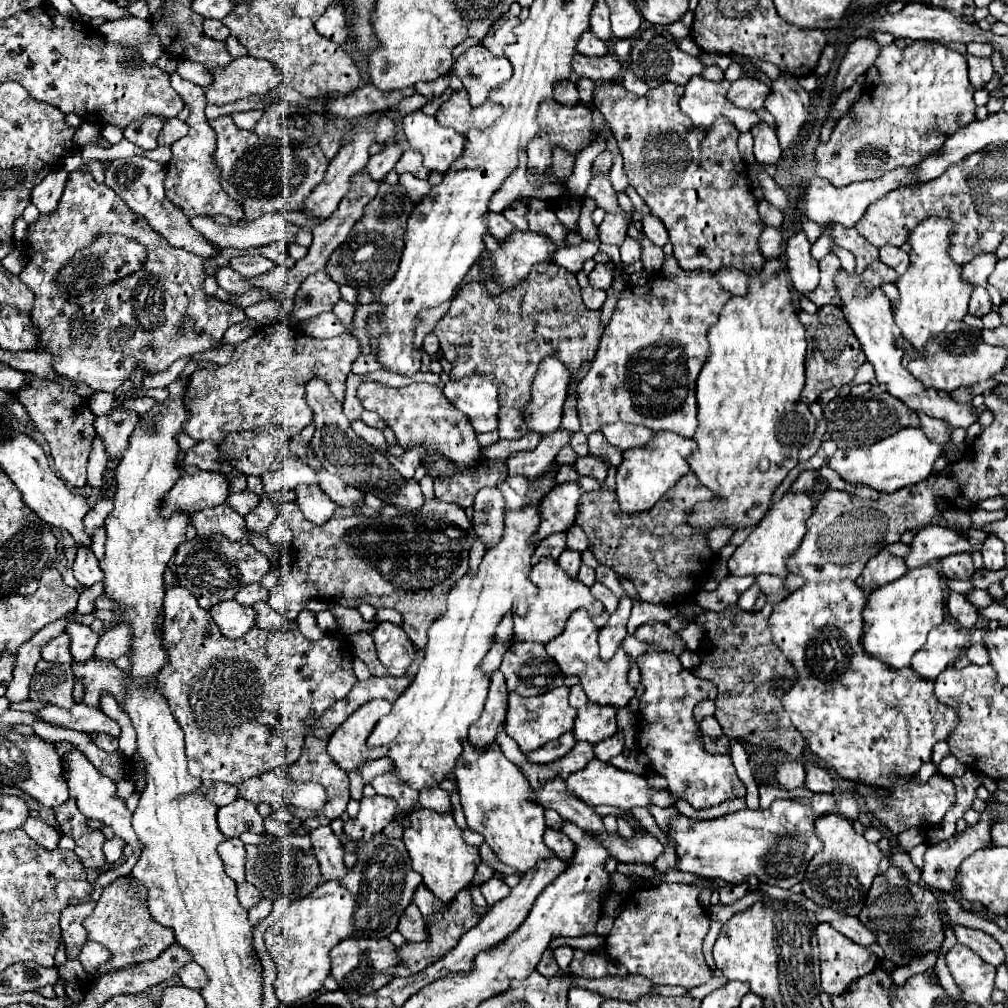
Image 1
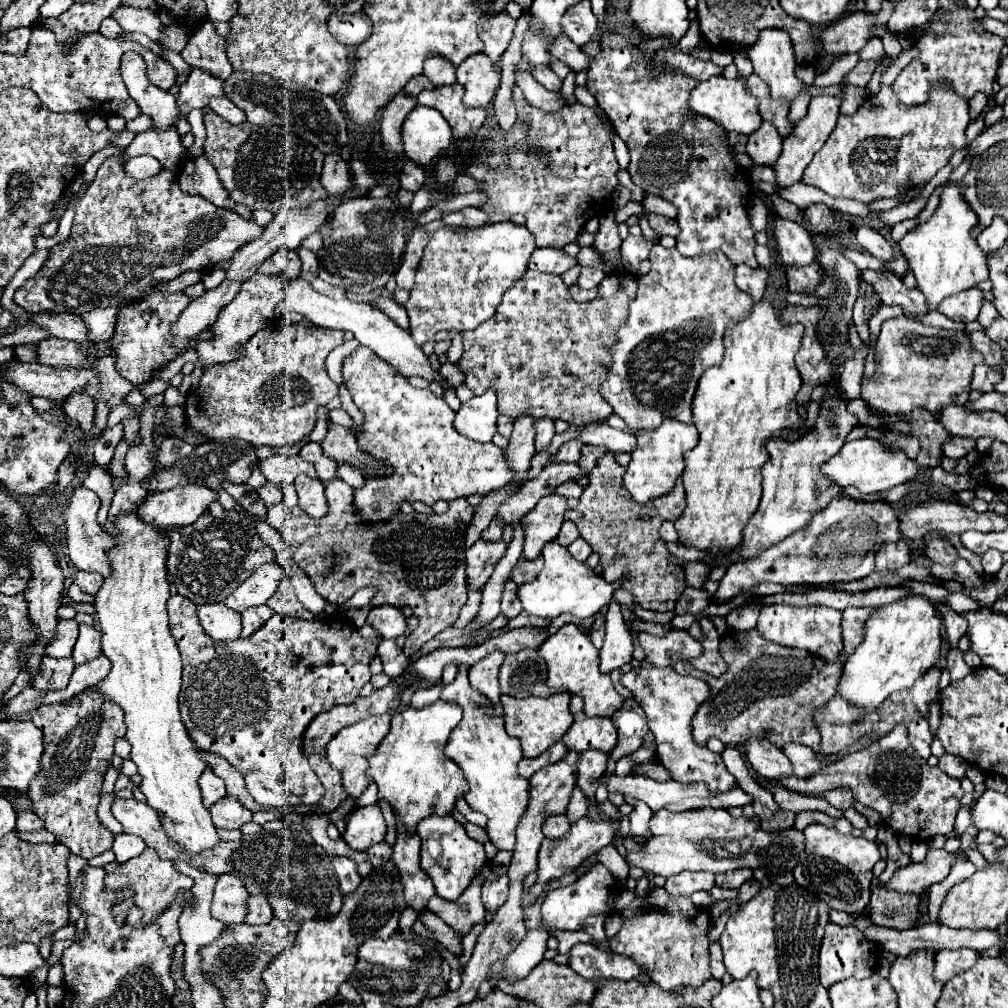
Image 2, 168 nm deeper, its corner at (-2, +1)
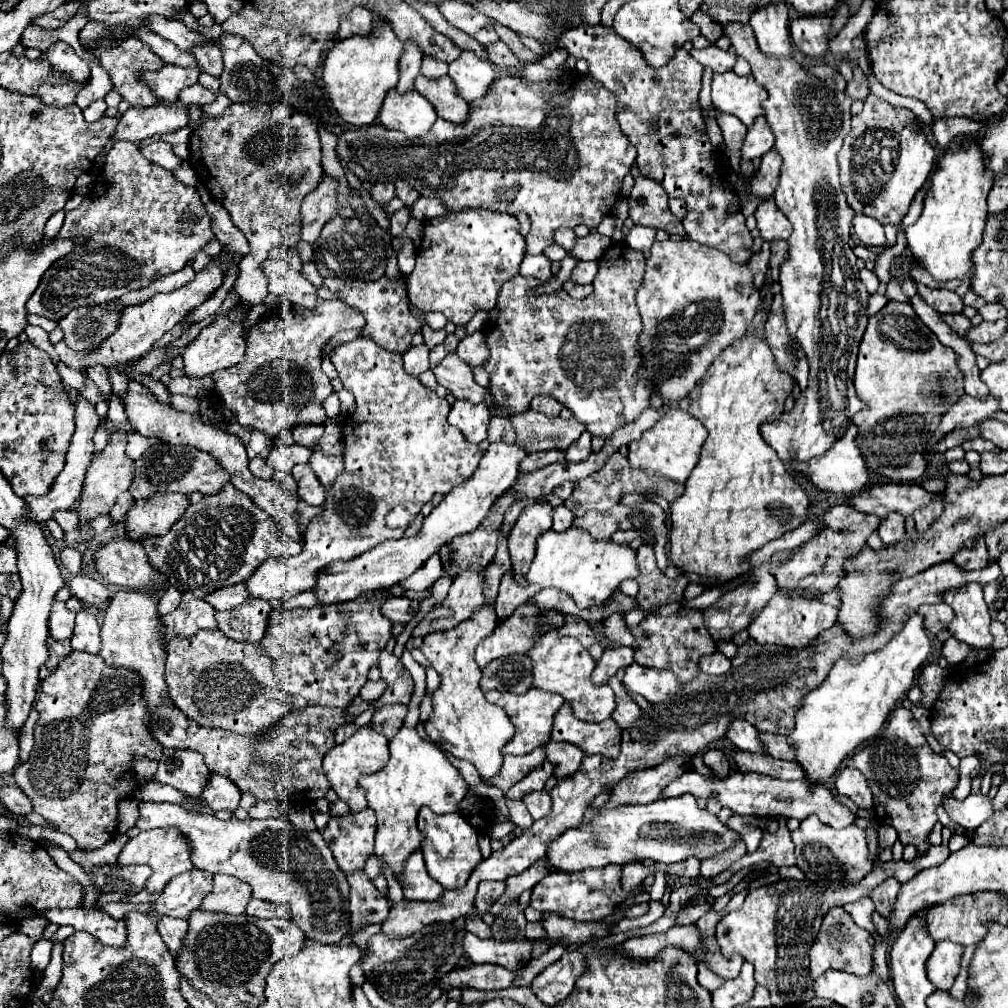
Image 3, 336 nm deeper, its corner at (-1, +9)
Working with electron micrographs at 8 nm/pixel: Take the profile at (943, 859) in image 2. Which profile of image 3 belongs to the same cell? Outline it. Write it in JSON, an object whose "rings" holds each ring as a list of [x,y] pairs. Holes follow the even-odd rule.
{"rings":[[[929,845],[927,853],[917,855],[913,861],[891,860],[875,867],[867,877],[863,877],[857,885],[841,887],[837,891],[821,889],[819,885],[803,879],[781,879],[773,885],[765,885],[761,889],[751,891],[745,897],[745,903],[741,909],[727,913],[717,923],[717,943],[721,947],[723,957],[739,955],[745,961],[755,965],[755,981],[769,989],[771,1003],[775,1007],[787,1007],[797,1005],[803,1001],[811,1001],[815,997],[813,979],[809,975],[809,949],[815,941],[815,935],[819,933],[821,919],[825,913],[835,905],[845,905],[851,901],[857,901],[859,897],[869,895],[877,885],[881,885],[885,879],[895,877],[901,883],[907,883],[923,869],[929,869],[933,865],[943,863],[949,857],[949,849],[945,845]]]}

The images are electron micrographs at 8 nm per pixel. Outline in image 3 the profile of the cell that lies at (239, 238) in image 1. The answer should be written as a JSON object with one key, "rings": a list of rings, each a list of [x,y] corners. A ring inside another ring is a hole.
{"rings":[[[119,141],[107,153],[103,171],[95,179],[91,191],[83,197],[83,203],[77,209],[65,215],[65,223],[59,231],[59,239],[83,235],[83,231],[91,231],[91,239],[87,239],[83,247],[75,247],[71,255],[59,259],[55,267],[47,269],[47,275],[43,275],[35,295],[31,295],[27,301],[27,311],[59,321],[79,305],[109,303],[129,291],[147,287],[163,275],[181,271],[187,263],[193,263],[195,255],[215,239],[211,223],[213,219],[207,213],[195,187],[177,181],[173,171],[155,167],[155,163],[147,163],[147,159],[139,155],[139,147],[135,143]]]}

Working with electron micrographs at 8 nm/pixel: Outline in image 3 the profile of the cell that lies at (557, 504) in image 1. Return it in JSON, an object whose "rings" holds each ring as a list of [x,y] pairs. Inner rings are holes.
{"rings":[[[537,499],[533,505],[525,507],[515,527],[509,533],[509,553],[513,561],[515,579],[527,585],[525,573],[533,561],[537,537],[551,529],[553,525],[553,505],[545,499]]]}

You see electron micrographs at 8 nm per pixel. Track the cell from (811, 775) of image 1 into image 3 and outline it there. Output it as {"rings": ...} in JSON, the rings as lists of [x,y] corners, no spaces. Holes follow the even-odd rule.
{"rings":[[[761,733],[761,741],[767,747],[767,753],[773,755],[775,759],[785,759],[785,761],[795,761],[795,747],[787,741],[785,735],[771,735],[771,733]]]}

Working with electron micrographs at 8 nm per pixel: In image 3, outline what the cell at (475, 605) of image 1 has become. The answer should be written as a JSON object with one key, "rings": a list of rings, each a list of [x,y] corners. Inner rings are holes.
{"rings":[[[401,727],[389,741],[389,753],[387,767],[375,775],[361,775],[359,785],[367,789],[369,807],[377,813],[375,855],[385,859],[393,875],[397,875],[407,857],[422,845],[423,835],[417,827],[419,809],[427,805],[435,813],[453,813],[459,809],[469,785],[433,741],[419,737],[417,727]]]}

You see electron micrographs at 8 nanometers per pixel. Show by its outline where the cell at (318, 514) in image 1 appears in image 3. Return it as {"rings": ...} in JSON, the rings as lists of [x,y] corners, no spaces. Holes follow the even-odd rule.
{"rings":[[[295,465],[293,477],[295,477],[297,487],[299,487],[299,491],[297,491],[299,499],[303,499],[305,503],[309,503],[313,507],[319,507],[325,501],[325,491],[309,465]]]}

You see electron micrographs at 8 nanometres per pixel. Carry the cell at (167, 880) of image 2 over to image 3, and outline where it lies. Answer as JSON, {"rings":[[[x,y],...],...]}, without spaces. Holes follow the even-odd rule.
{"rings":[[[149,829],[149,831],[141,831],[137,837],[133,837],[131,841],[127,841],[127,845],[123,847],[123,851],[119,853],[117,863],[119,865],[137,865],[137,863],[145,863],[153,869],[151,877],[147,879],[147,887],[145,891],[149,893],[161,893],[163,887],[167,885],[167,881],[175,875],[187,873],[193,869],[193,863],[189,859],[191,851],[189,851],[189,843],[183,835],[179,835],[175,829],[171,831],[159,831],[159,829]]]}

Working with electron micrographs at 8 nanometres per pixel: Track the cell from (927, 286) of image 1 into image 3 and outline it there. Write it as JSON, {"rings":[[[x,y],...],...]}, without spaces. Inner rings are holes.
{"rings":[[[973,143],[969,149],[961,149],[955,155],[947,151],[939,159],[939,169],[933,175],[933,185],[931,185],[929,195],[925,197],[921,217],[913,225],[905,227],[907,249],[935,277],[937,283],[945,283],[951,279],[969,279],[971,271],[975,271],[975,265],[971,263],[971,253],[981,243],[983,227],[987,221],[987,193],[989,191],[991,191],[991,173],[987,173],[983,167],[983,157],[977,143]]]}

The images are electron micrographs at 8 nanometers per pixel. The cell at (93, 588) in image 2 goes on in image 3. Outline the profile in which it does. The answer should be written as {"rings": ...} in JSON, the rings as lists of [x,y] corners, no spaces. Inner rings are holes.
{"rings":[[[81,573],[75,575],[75,577],[69,577],[67,585],[69,585],[73,597],[77,597],[79,601],[83,601],[87,605],[105,603],[109,599],[109,595],[111,595],[109,589],[101,581],[93,579],[89,575],[81,575]]]}

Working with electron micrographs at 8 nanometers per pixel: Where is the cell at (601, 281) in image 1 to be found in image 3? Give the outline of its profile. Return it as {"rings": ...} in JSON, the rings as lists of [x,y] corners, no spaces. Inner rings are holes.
{"rings":[[[581,261],[581,263],[577,263],[577,267],[571,273],[571,281],[581,283],[581,285],[591,283],[595,273],[597,273],[597,267],[599,267],[597,261]]]}

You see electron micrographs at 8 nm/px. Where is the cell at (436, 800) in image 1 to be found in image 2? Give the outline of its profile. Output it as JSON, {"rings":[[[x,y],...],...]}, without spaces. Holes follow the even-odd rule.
{"rings":[[[466,823],[464,827],[466,827],[466,831],[468,831],[468,835],[470,835],[472,839],[476,839],[476,841],[480,841],[480,843],[488,843],[488,841],[490,841],[490,839],[488,839],[488,833],[486,833],[484,828],[472,823]]]}

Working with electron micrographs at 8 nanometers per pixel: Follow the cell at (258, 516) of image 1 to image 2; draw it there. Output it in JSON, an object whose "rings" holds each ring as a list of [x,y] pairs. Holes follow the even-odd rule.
{"rings":[[[266,481],[266,483],[258,489],[258,495],[262,497],[262,501],[264,501],[268,507],[282,501],[282,489],[280,489],[276,483],[268,483],[268,481]]]}

